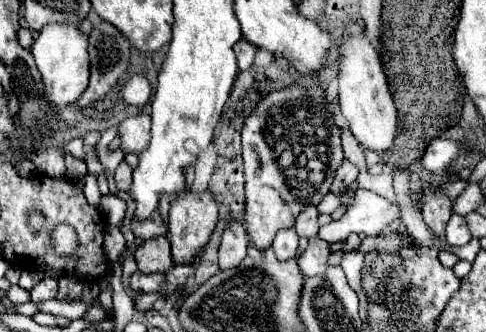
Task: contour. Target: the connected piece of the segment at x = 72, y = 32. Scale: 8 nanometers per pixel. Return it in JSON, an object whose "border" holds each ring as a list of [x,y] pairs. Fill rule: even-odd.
{"border":[[[58,23],[46,25],[38,33],[30,51],[42,75],[44,97],[48,99],[48,103],[56,107],[66,107],[66,105],[72,105],[84,93],[88,85],[88,75],[90,75],[86,47],[88,47],[88,35],[82,35],[78,27],[72,27],[72,25],[68,27],[68,23],[66,25],[58,25]]]}

